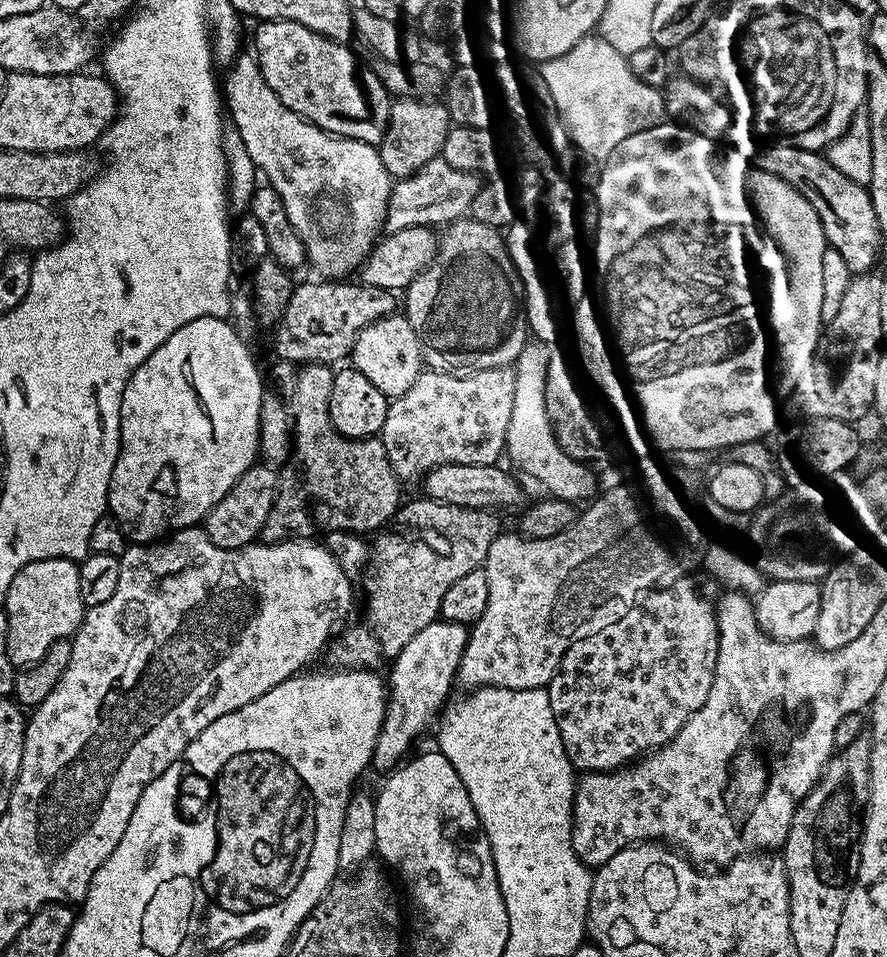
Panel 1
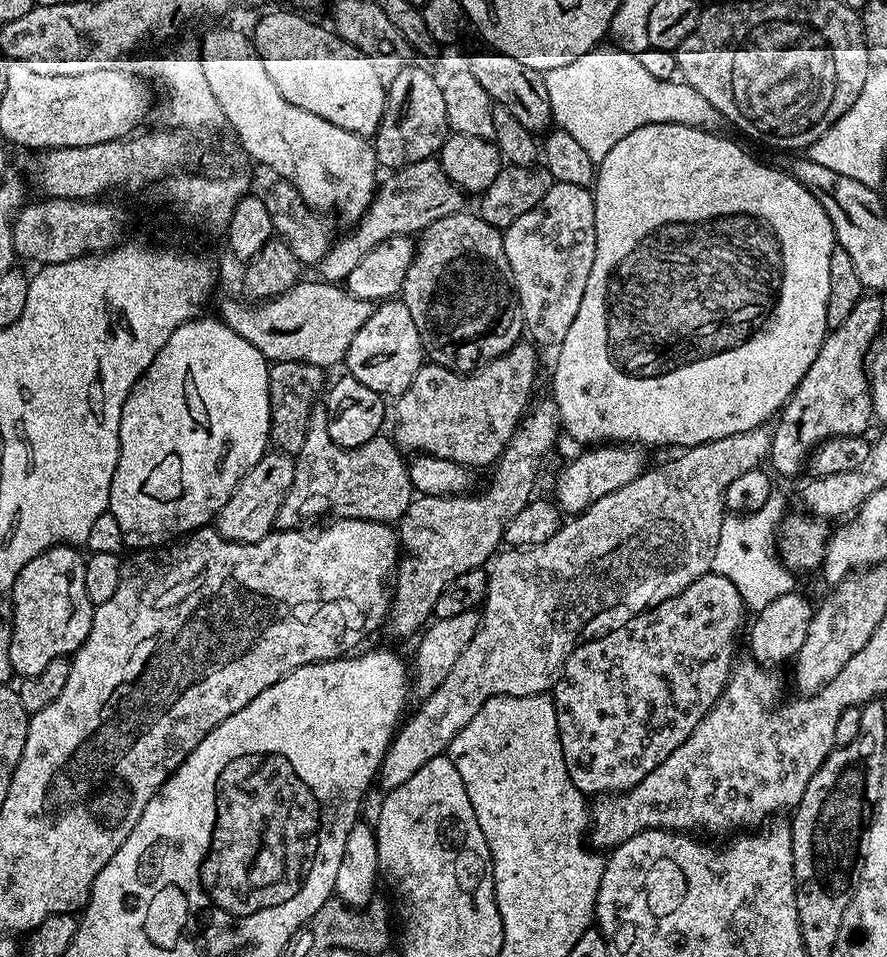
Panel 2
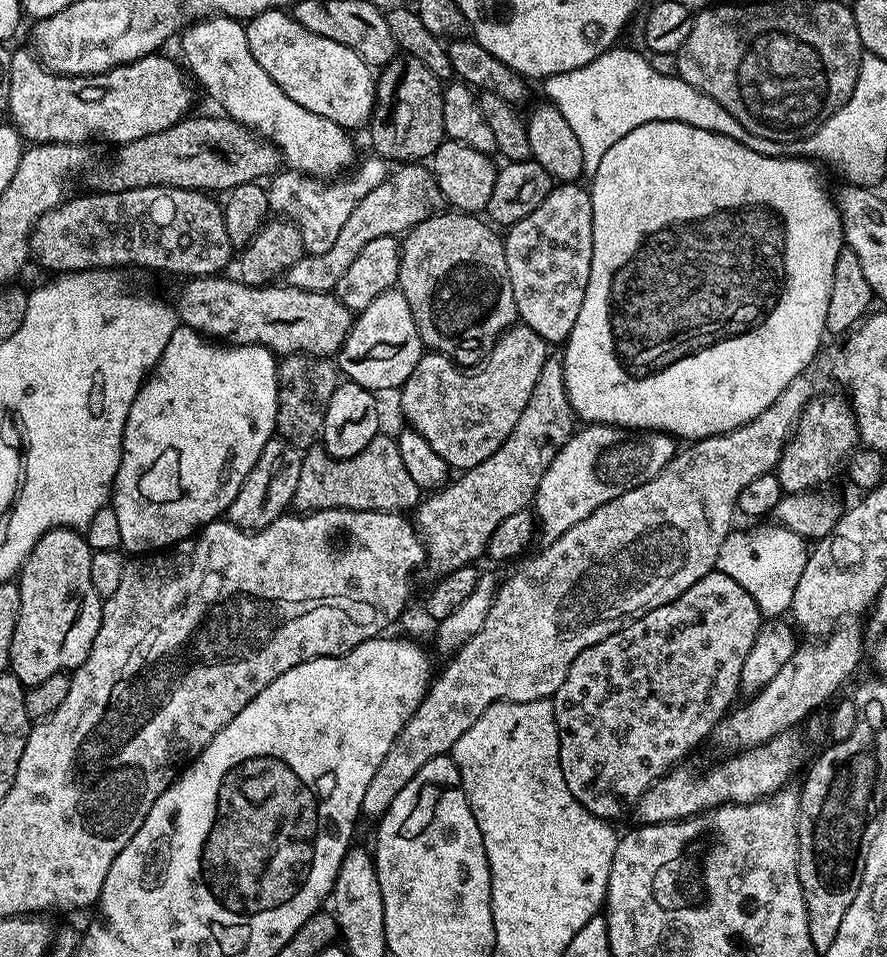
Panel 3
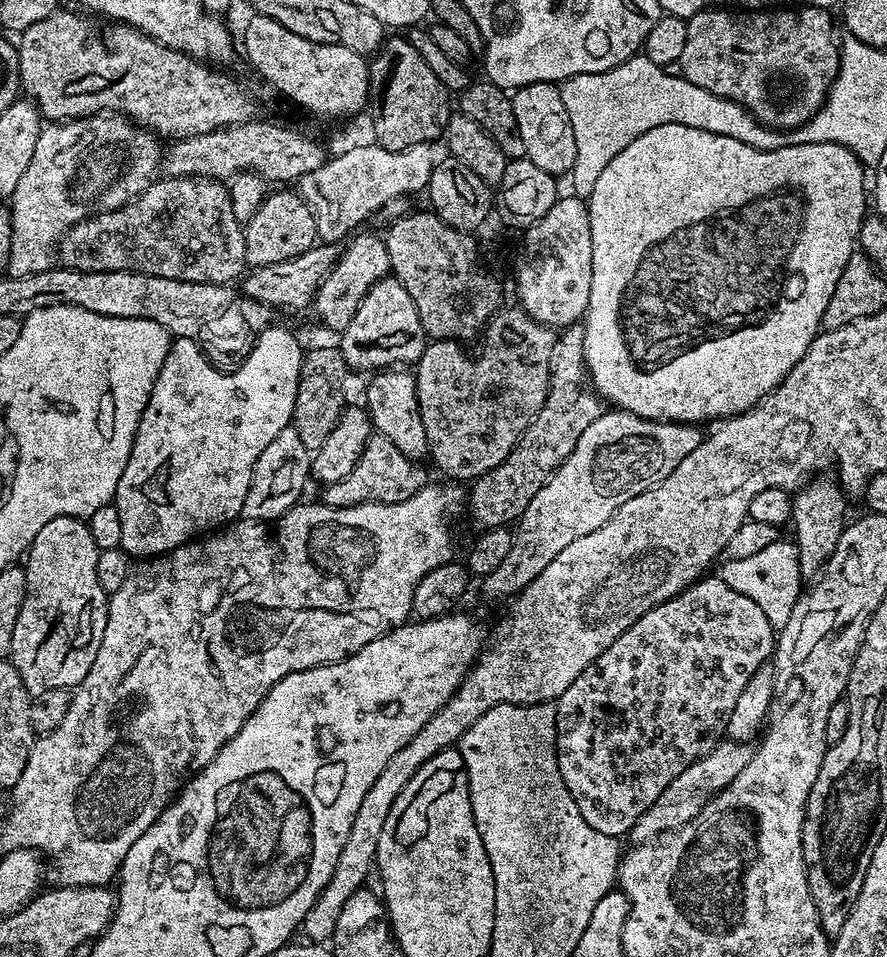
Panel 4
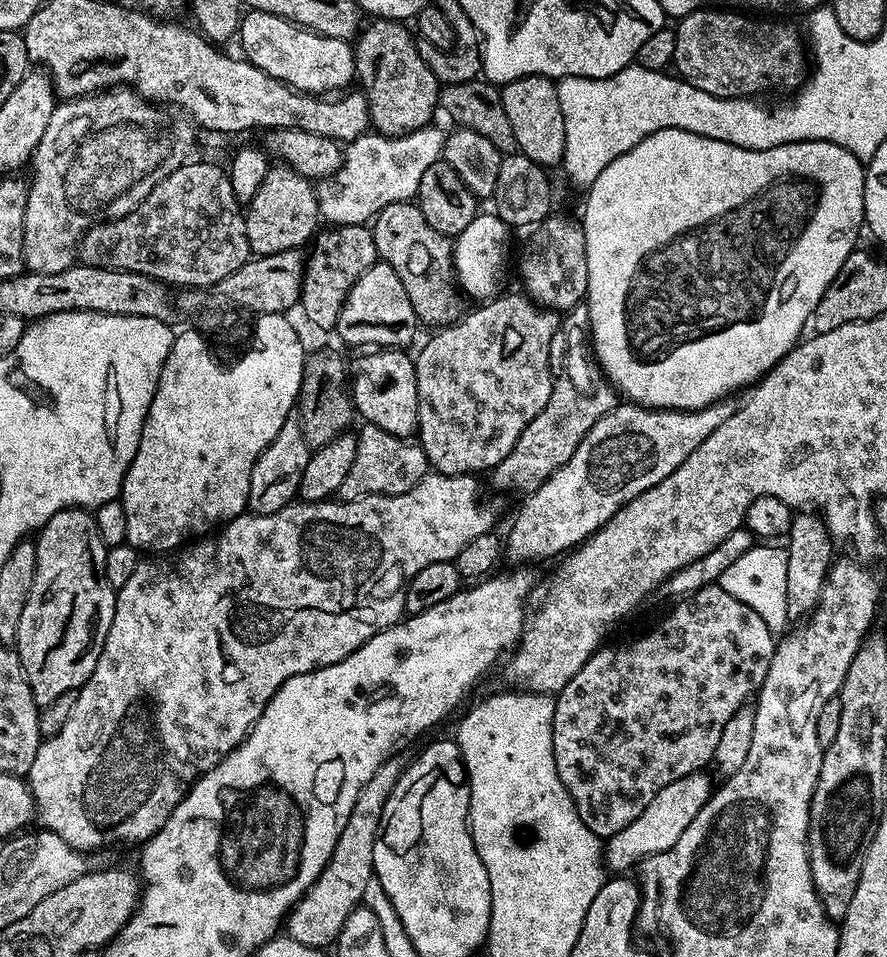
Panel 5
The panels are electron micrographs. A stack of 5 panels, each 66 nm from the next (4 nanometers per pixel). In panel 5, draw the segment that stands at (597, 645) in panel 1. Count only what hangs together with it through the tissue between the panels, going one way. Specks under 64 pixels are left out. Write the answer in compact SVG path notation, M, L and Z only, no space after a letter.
M719 583L679 602L653 632L621 648L601 647L555 697L552 737L558 778L562 778L582 822L601 838L626 830L664 786L708 768L712 755L721 751L724 728L743 709L740 707L751 694L752 683L764 676L777 646L758 613L738 602L734 594L726 594Z

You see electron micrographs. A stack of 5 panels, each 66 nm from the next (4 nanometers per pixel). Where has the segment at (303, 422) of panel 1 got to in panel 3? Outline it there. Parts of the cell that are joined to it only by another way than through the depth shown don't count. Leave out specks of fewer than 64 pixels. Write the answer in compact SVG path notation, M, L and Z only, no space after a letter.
M377 438L349 460L334 460L323 447L313 446L303 453L302 478L291 507L297 513L321 512L331 508L345 508L355 512L407 513L422 499L422 490L406 470L395 439Z

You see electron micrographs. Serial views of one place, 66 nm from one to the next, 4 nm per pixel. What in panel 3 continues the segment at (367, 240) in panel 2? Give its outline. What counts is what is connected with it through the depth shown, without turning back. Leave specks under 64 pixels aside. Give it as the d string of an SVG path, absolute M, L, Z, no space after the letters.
M408 162L397 168L400 169L397 172L395 169L382 186L372 190L354 208L354 214L346 218L346 226L342 226L338 238L334 238L334 246L330 246L330 250L322 254L305 254L301 260L294 262L294 266L290 266L286 273L287 287L331 293L338 286L342 274L350 270L350 262L362 254L362 246L366 246L366 242L374 242L374 238L383 236L399 237L418 226L418 222L437 215L439 208L436 207L441 207L442 197L431 171L420 162Z

